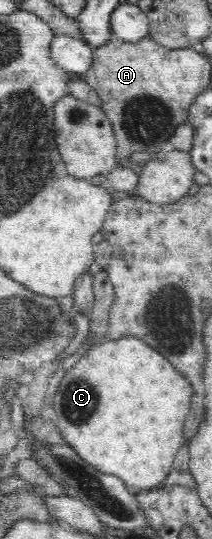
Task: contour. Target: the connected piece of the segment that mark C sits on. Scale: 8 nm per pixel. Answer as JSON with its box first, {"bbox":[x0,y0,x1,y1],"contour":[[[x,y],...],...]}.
{"bbox":[51,335,191,492],"contour":[[[125,335],[89,348],[64,374],[51,406],[55,426],[66,444],[71,445],[79,457],[95,465],[99,471],[118,476],[129,487],[135,487],[136,492],[159,486],[176,464],[175,454],[183,446],[183,426],[191,408],[191,396],[191,382],[183,373],[177,372],[165,355],[139,337]]]}

